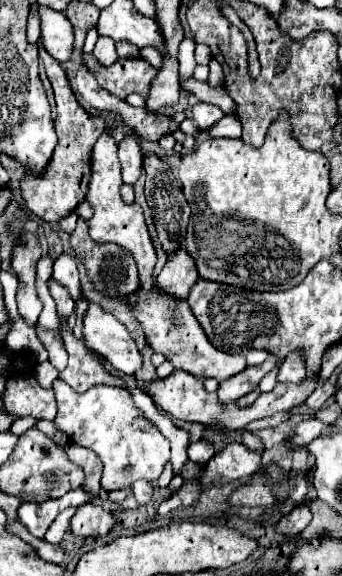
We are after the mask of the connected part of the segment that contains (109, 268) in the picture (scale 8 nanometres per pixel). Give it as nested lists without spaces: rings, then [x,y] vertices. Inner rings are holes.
[[[82,218],[78,220],[76,230],[70,234],[70,246],[72,246],[72,256],[82,260],[88,280],[96,292],[102,292],[106,298],[112,298],[112,300],[128,300],[130,294],[138,292],[140,276],[138,276],[134,258],[122,246],[116,246],[110,242],[108,244],[92,242],[88,228],[86,228],[86,220],[82,220]]]

